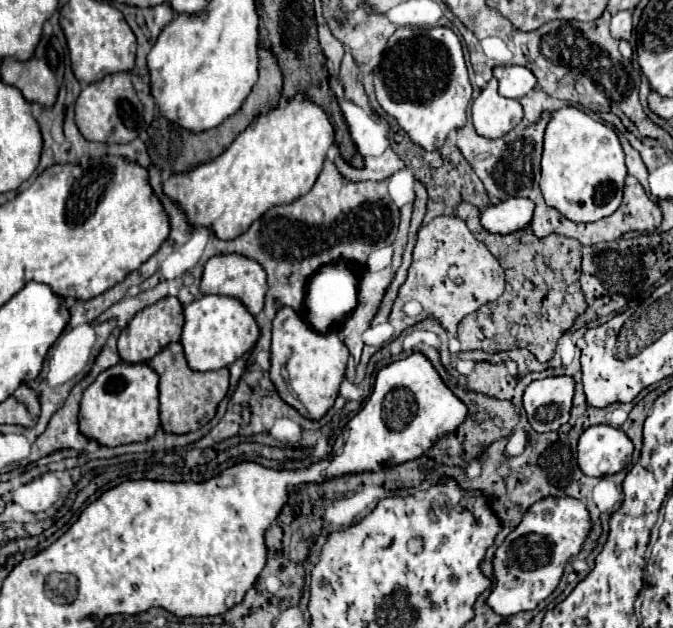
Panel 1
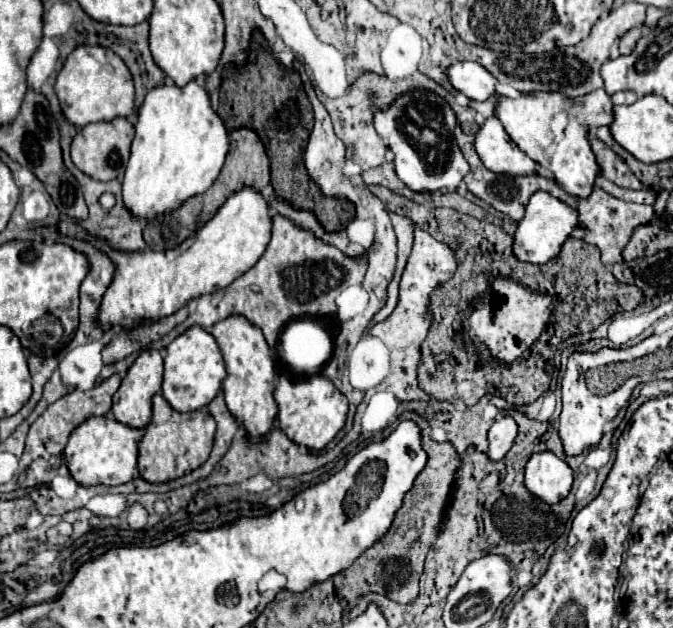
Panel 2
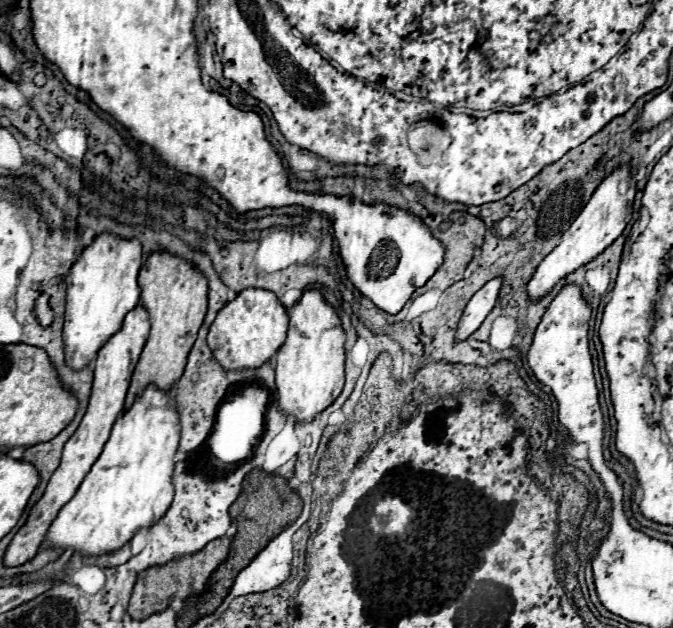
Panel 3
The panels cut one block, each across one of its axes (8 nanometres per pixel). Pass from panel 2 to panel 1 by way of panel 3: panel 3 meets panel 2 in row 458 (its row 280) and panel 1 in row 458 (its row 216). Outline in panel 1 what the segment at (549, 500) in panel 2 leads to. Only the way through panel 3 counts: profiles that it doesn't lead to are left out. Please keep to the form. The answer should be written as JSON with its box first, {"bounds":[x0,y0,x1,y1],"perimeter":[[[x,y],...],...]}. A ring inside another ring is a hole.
{"bounds":[578,426,634,476],"perimeter":[[[590,426],[578,440],[578,466],[586,476],[610,476],[628,466],[634,446],[630,438],[614,426]]]}

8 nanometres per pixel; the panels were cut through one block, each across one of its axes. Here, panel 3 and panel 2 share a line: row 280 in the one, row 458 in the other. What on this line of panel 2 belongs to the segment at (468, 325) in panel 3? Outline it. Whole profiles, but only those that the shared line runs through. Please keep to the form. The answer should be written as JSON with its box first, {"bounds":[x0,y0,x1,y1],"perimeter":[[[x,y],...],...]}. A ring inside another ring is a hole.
{"bounds":[488,416,516,462],"perimeter":[[[498,416],[490,426],[490,434],[488,434],[488,458],[492,462],[504,458],[514,438],[516,438],[516,422],[508,416]]]}

